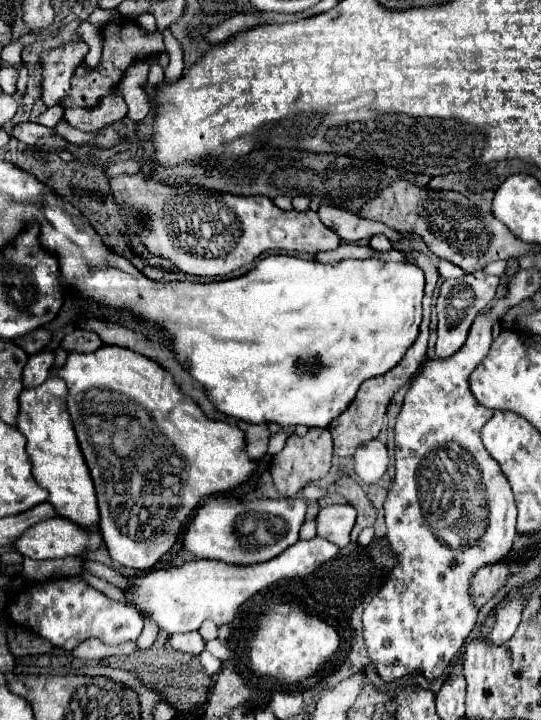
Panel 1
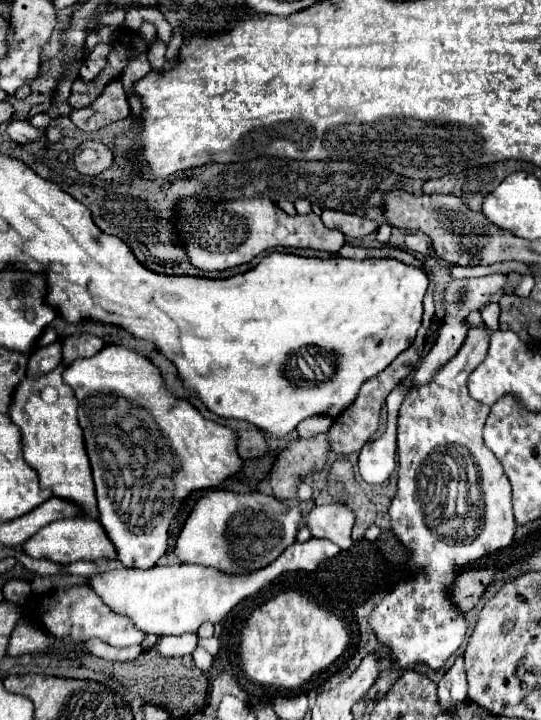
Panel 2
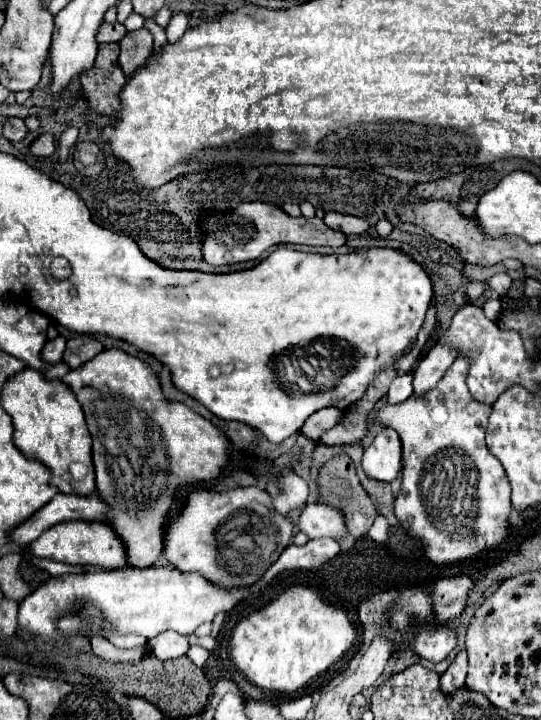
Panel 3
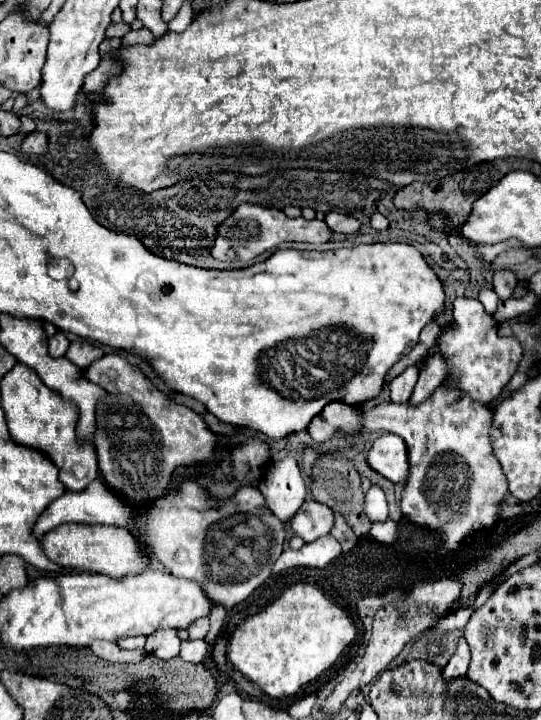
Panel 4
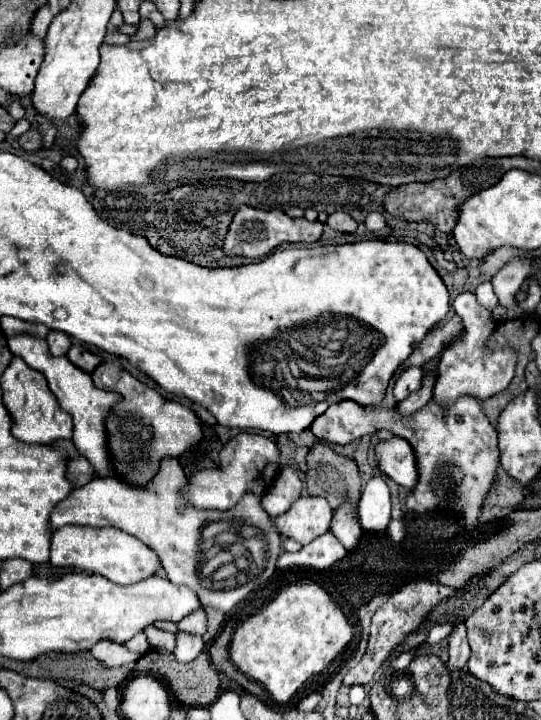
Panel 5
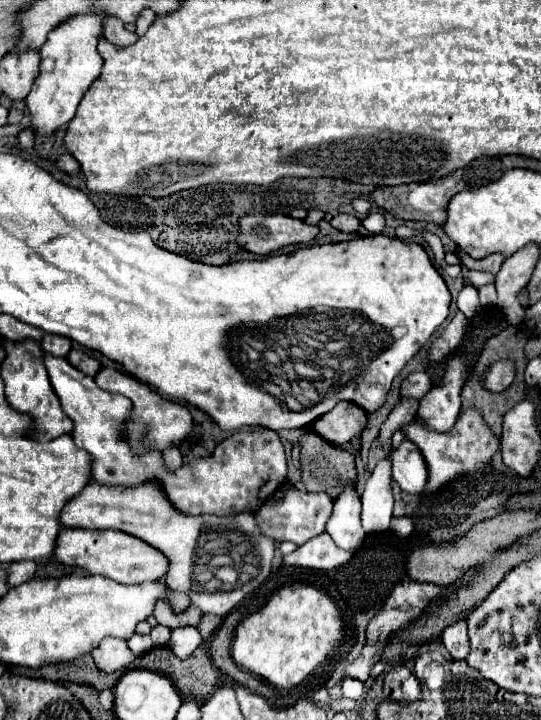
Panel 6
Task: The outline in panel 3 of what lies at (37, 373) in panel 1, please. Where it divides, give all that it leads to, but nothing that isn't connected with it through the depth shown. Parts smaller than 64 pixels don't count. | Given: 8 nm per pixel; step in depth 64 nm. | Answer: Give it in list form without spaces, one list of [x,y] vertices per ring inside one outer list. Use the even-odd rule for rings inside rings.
[[[56,336],[54,340],[48,340],[44,350],[42,350],[42,358],[50,364],[54,362],[60,362],[62,360],[62,354],[64,354],[64,348],[66,348],[66,338],[64,336]]]

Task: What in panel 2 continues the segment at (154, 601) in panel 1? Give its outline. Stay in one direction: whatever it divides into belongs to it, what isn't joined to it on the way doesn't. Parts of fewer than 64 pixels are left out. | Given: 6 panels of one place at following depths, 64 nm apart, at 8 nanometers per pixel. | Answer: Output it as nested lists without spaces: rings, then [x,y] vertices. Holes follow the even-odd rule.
[[[310,538],[308,542],[296,542],[288,546],[272,566],[266,566],[248,576],[224,576],[218,570],[176,564],[176,566],[152,566],[148,570],[138,568],[116,568],[110,572],[94,574],[88,578],[86,586],[92,588],[112,612],[128,616],[136,628],[144,634],[186,634],[196,632],[204,622],[222,620],[242,598],[256,594],[260,588],[268,586],[276,576],[286,570],[316,570],[324,560],[334,558],[340,546],[328,540]]]

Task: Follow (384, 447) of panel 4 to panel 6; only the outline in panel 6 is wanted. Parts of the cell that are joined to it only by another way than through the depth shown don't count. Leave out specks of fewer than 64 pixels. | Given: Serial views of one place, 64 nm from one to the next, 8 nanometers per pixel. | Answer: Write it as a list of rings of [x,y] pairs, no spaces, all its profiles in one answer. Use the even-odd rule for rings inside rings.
[[[404,440],[400,448],[392,454],[392,478],[398,482],[402,492],[424,492],[428,482],[428,466],[414,442]]]

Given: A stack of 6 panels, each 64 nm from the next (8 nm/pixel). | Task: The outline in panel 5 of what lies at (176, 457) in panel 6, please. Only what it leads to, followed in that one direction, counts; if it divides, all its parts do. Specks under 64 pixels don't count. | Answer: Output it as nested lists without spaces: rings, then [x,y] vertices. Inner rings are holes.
[[[164,458],[158,474],[144,486],[124,484],[118,478],[92,478],[86,486],[76,488],[52,512],[52,526],[66,524],[92,528],[118,528],[152,548],[166,570],[172,584],[188,586],[200,598],[202,608],[216,608],[228,614],[260,584],[264,584],[276,568],[282,552],[280,536],[270,524],[270,516],[260,506],[260,498],[248,494],[232,510],[196,510],[178,496],[186,480],[178,458]],[[224,522],[224,532],[216,540],[204,540],[202,532],[208,524]],[[262,536],[262,560],[254,560],[246,548],[246,540]]]

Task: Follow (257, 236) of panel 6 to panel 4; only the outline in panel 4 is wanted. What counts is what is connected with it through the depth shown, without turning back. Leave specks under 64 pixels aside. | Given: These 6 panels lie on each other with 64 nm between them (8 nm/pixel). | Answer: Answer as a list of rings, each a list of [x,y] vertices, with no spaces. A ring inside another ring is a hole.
[[[240,204],[234,214],[224,220],[224,224],[218,228],[218,238],[212,246],[212,256],[216,260],[228,260],[232,254],[236,254],[238,260],[252,260],[260,256],[262,252],[276,248],[282,242],[328,242],[330,230],[322,220],[306,220],[306,218],[288,218],[282,210],[276,208],[264,208],[258,204]]]

